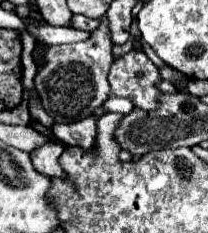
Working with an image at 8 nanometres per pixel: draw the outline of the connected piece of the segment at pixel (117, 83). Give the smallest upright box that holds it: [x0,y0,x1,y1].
[108,49,162,111]

